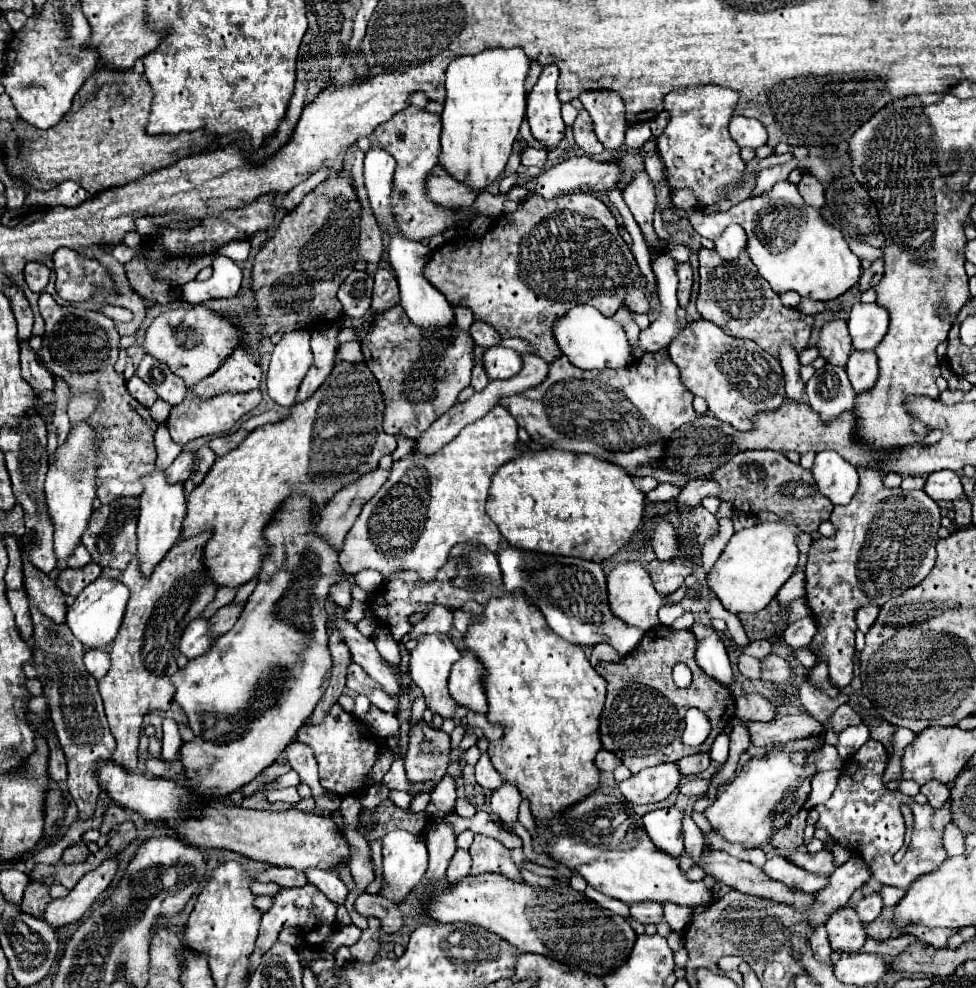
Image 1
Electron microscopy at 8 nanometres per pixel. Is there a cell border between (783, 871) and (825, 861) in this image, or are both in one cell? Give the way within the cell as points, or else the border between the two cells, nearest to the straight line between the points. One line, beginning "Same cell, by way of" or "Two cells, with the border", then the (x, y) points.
Two cells, with the border (786, 854), (788, 861), (804, 868), (807, 872), (829, 875)

